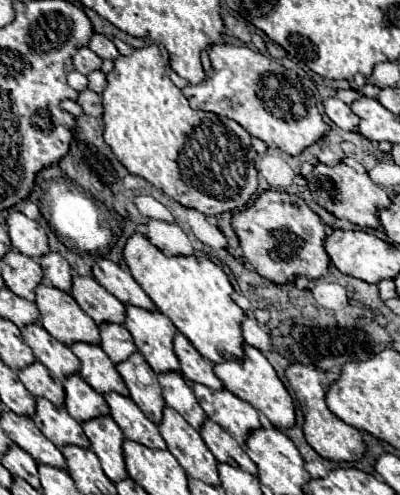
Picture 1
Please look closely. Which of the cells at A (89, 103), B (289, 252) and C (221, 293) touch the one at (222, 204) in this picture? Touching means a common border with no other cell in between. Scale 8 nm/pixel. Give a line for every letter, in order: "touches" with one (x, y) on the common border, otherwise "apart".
A: touches (102, 106)
B: touches (245, 206)
C: apart

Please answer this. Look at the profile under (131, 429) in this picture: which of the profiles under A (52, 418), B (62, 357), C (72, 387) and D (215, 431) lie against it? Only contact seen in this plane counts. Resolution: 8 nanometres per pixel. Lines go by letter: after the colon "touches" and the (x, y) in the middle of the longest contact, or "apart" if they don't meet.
A: apart
B: apart
C: touches (107, 404)
D: apart

